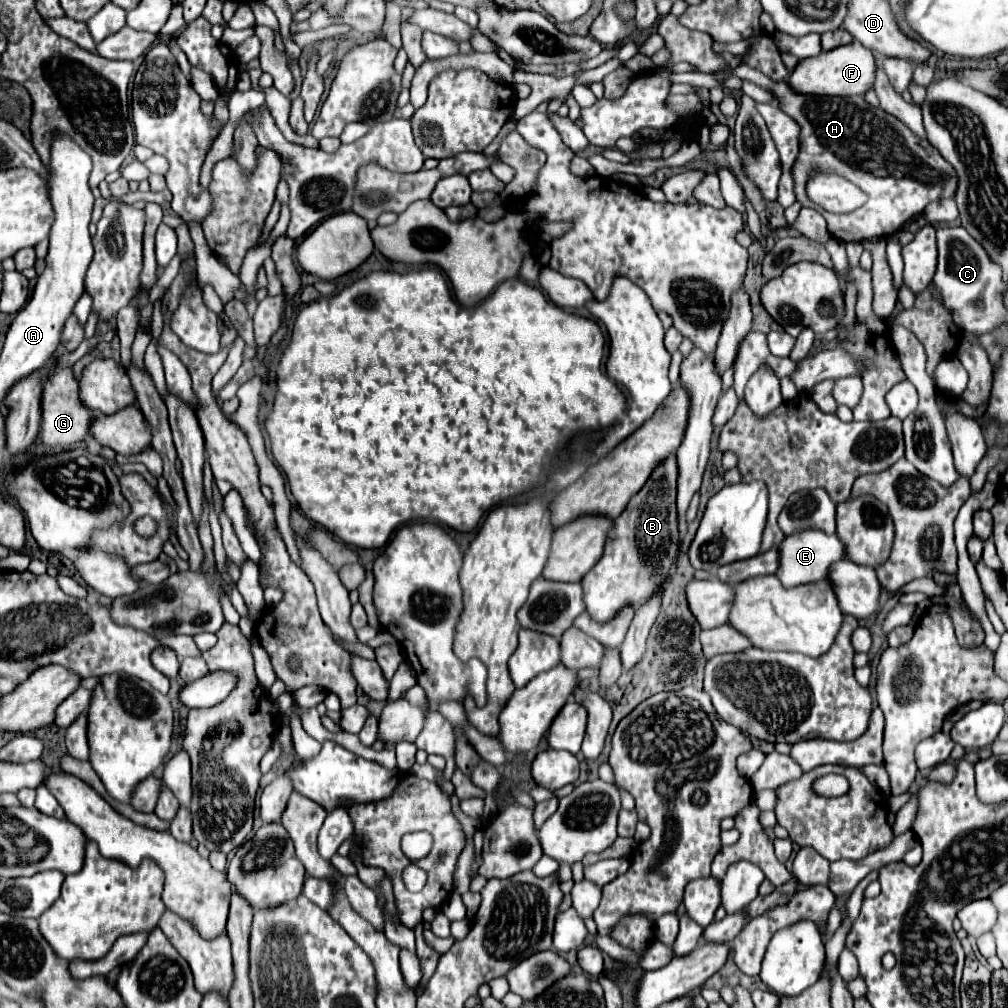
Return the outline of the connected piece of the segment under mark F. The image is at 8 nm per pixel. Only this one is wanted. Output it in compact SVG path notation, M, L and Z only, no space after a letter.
M858 40L846 46L838 46L830 52L820 52L820 56L804 58L796 64L796 68L790 72L786 82L794 92L806 92L814 96L854 96L864 94L872 88L876 74L876 60L874 52L864 48Z

